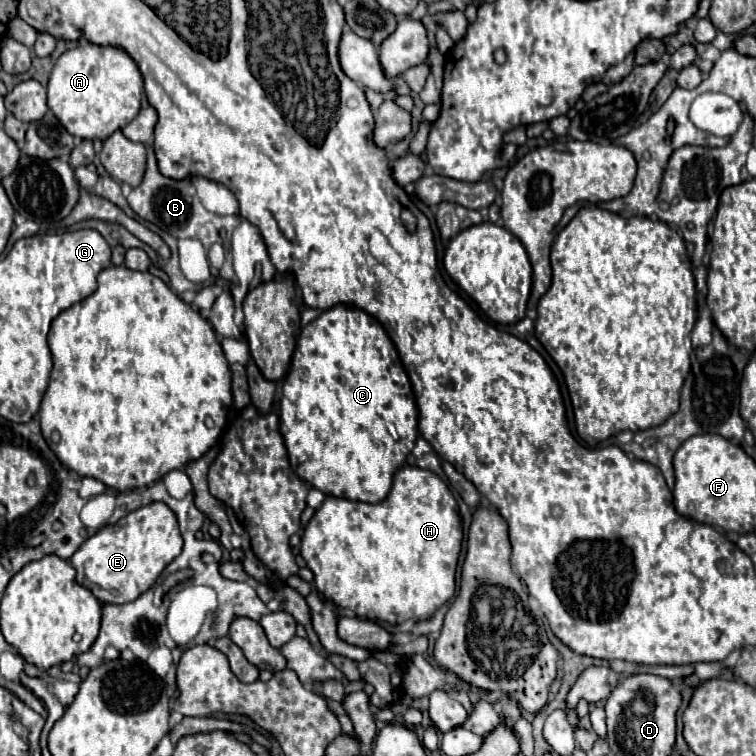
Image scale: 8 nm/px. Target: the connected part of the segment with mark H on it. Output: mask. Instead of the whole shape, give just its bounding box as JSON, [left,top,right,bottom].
[301,465,463,625]

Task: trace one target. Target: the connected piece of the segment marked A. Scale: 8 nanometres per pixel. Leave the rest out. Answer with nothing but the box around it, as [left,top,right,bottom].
[47,43,143,141]

